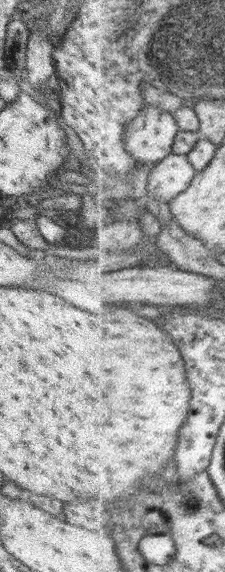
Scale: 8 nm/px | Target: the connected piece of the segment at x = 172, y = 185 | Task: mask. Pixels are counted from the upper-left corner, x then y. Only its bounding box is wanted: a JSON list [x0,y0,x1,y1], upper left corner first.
[147,154,197,205]

